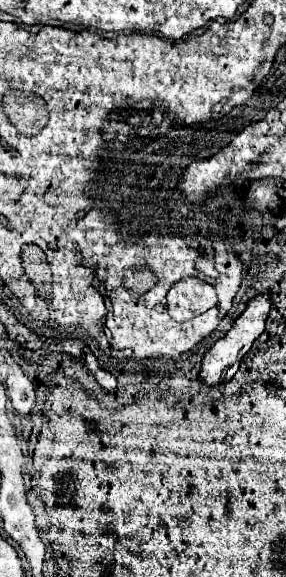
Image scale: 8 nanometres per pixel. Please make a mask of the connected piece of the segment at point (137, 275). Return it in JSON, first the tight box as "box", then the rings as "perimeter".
{"box":[122,263,158,295],"perimeter":[[[146,263],[146,265],[132,265],[126,273],[124,273],[124,281],[122,287],[126,291],[130,291],[132,295],[144,295],[150,289],[154,289],[158,281],[156,271]]]}

